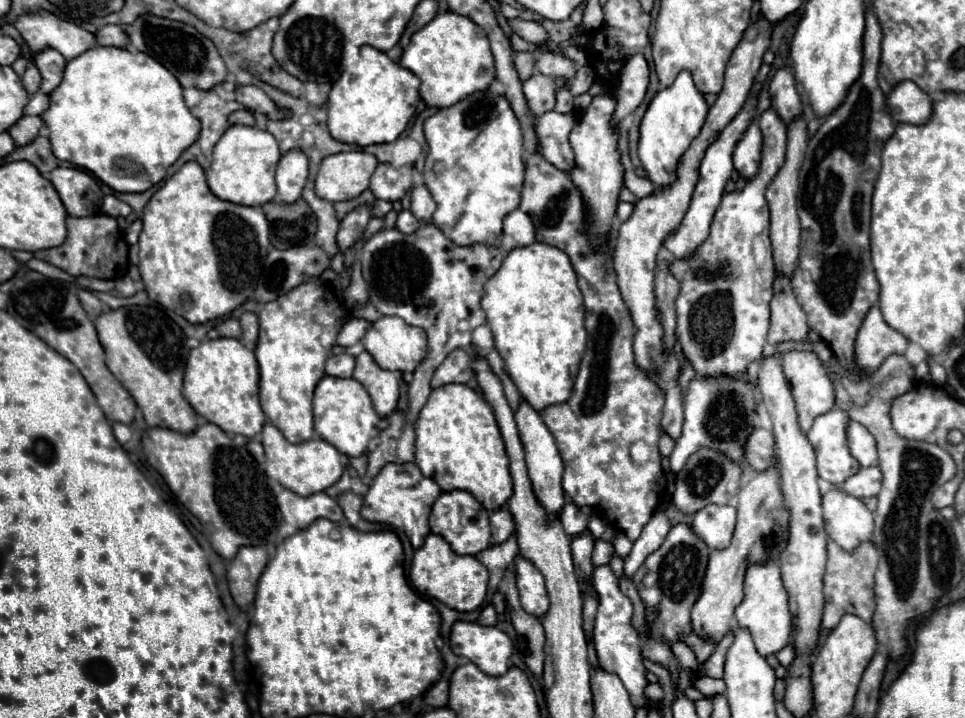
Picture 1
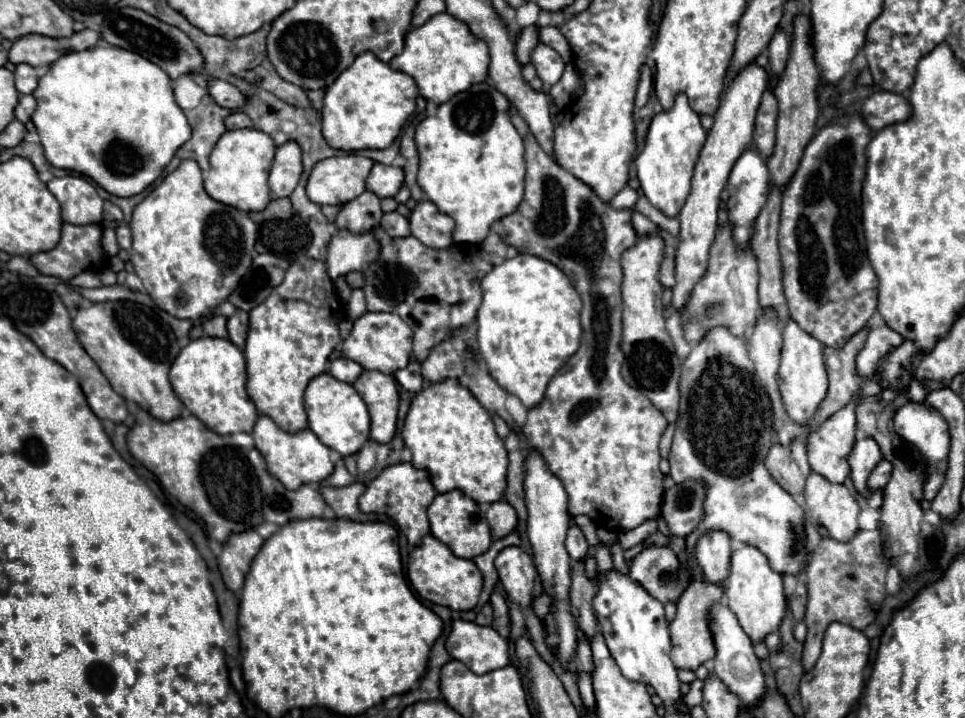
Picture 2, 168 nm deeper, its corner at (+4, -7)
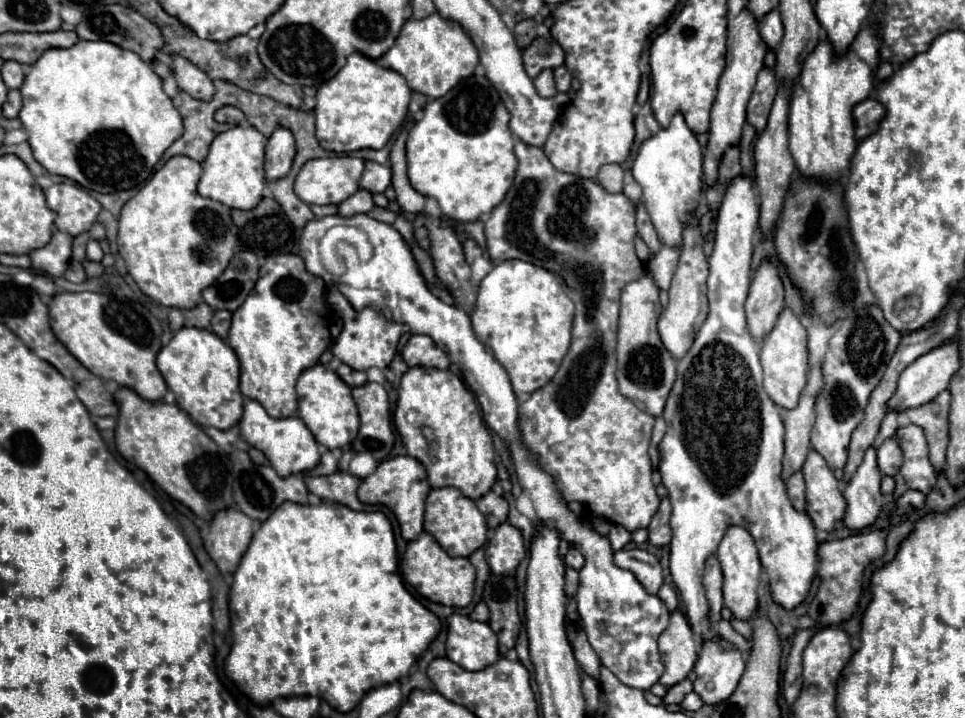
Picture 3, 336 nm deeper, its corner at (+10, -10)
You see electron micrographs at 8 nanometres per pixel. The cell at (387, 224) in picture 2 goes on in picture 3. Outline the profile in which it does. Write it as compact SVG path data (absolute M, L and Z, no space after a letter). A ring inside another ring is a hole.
M378 206L370 212L370 216L372 216L374 220L386 222L386 224L394 224L394 220L396 220L396 214L394 214L392 210L388 210L388 208L378 208Z

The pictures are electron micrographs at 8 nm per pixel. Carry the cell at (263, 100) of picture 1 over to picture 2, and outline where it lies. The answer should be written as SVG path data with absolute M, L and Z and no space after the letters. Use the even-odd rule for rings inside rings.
M210 79L208 81L208 93L220 107L226 107L226 109L232 109L232 111L240 109L246 101L234 85L230 85L226 81L220 81L220 79Z

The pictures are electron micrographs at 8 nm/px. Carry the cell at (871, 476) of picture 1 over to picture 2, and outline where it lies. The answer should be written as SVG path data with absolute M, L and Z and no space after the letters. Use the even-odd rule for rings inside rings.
M882 459L882 461L876 465L876 469L872 471L872 475L870 475L870 481L868 481L870 489L872 489L872 491L882 489L882 487L888 483L890 475L892 475L892 463L890 463L888 459Z

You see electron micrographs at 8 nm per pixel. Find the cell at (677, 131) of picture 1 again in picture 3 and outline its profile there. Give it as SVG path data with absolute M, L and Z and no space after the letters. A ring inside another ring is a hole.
M674 114L668 128L660 128L658 134L642 142L632 164L632 176L642 186L644 206L658 238L668 246L680 246L688 214L694 212L702 200L702 146L686 126L682 114Z

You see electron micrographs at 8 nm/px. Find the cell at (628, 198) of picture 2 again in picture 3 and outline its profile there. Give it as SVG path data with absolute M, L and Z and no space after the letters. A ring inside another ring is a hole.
M608 164L602 166L598 172L598 182L612 194L622 192L622 180L624 180L624 172L618 164Z

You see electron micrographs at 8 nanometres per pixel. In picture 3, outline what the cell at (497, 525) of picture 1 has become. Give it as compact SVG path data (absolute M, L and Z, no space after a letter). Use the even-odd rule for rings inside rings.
M488 492L486 496L478 498L476 506L484 514L490 530L498 528L502 522L508 520L508 502L502 496L496 496L494 492Z

